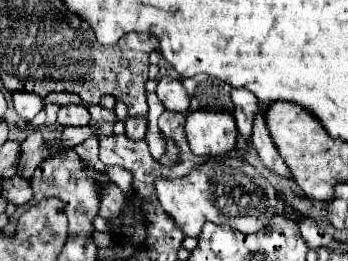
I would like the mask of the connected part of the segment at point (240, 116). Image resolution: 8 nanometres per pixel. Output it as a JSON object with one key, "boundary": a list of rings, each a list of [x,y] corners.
{"boundary":[[[232,89],[230,97],[234,101],[234,119],[238,125],[238,131],[248,139],[252,135],[252,121],[258,111],[258,99],[248,91]]]}

